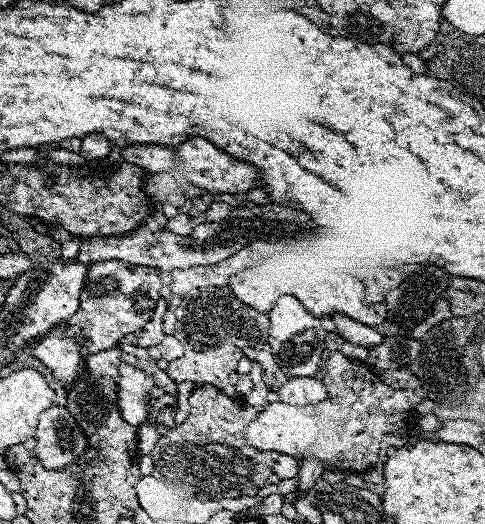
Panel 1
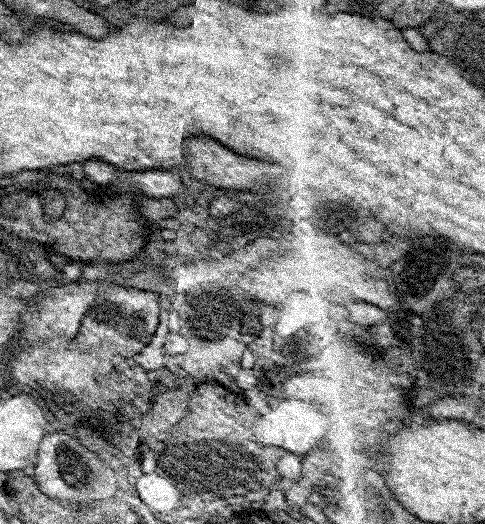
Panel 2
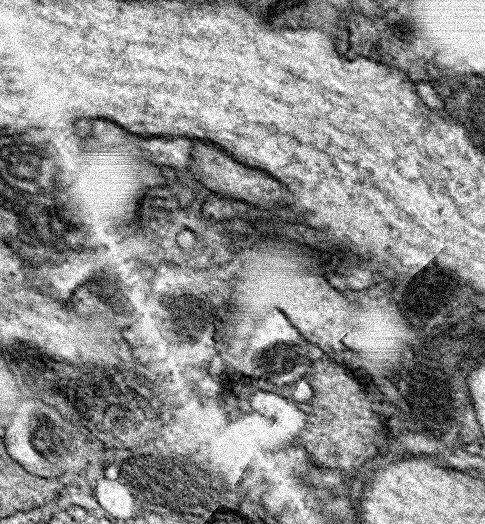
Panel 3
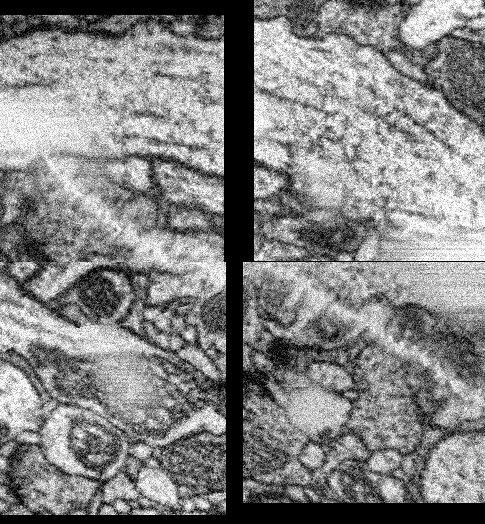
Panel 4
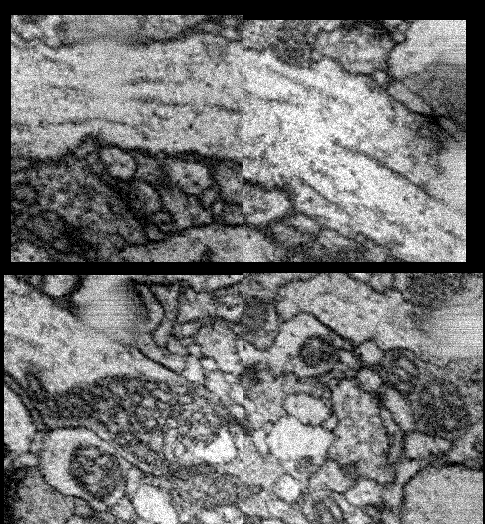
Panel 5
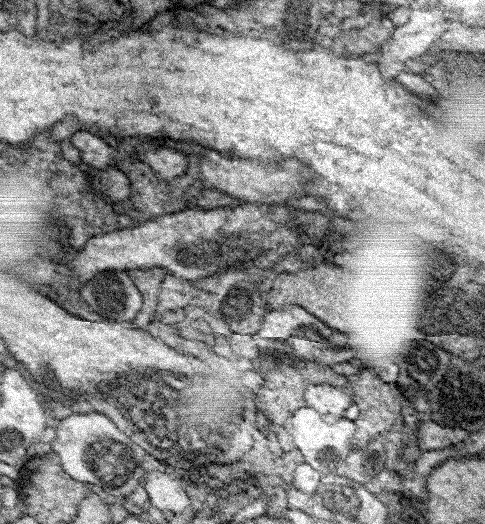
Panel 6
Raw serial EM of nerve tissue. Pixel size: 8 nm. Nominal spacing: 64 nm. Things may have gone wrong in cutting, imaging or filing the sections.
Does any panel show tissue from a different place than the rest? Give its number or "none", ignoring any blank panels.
none

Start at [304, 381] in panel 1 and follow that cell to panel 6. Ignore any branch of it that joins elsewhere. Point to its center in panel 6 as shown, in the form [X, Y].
[331, 404]

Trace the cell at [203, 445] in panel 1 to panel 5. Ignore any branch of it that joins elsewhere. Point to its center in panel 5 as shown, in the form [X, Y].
[247, 479]

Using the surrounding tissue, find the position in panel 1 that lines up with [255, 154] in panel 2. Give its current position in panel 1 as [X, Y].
[252, 159]

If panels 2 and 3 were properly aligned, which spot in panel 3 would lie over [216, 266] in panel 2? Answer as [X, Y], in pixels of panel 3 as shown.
[199, 270]

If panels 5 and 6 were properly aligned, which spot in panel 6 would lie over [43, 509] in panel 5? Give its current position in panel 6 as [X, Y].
[57, 497]

